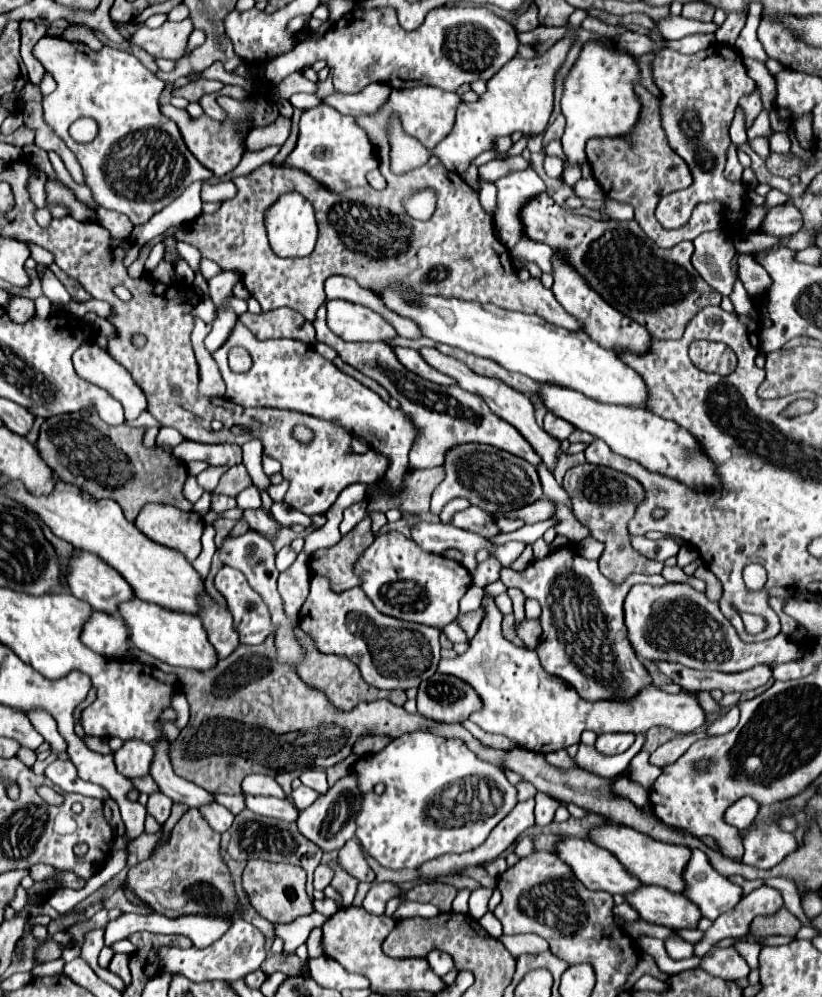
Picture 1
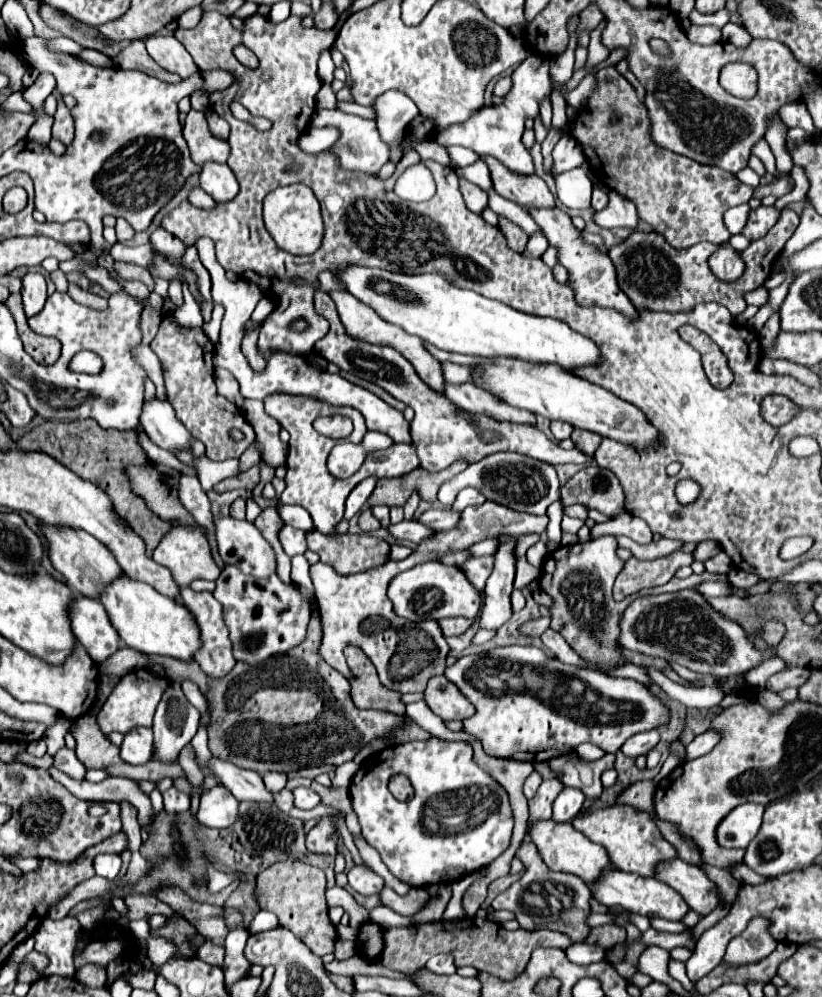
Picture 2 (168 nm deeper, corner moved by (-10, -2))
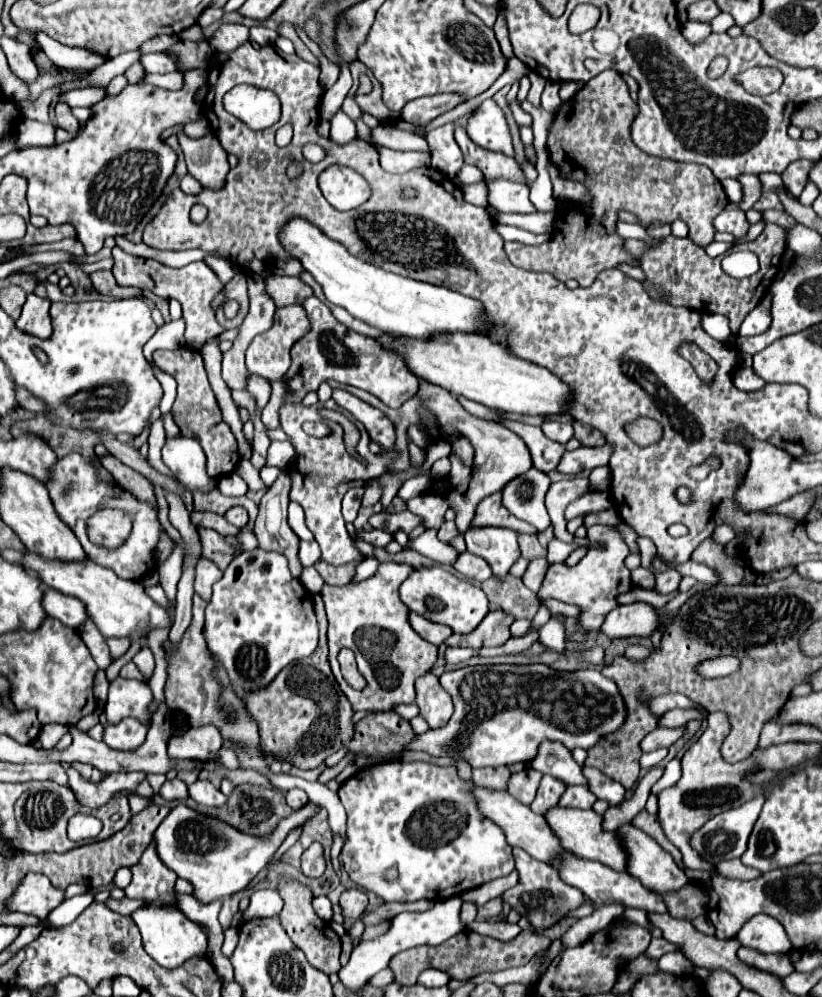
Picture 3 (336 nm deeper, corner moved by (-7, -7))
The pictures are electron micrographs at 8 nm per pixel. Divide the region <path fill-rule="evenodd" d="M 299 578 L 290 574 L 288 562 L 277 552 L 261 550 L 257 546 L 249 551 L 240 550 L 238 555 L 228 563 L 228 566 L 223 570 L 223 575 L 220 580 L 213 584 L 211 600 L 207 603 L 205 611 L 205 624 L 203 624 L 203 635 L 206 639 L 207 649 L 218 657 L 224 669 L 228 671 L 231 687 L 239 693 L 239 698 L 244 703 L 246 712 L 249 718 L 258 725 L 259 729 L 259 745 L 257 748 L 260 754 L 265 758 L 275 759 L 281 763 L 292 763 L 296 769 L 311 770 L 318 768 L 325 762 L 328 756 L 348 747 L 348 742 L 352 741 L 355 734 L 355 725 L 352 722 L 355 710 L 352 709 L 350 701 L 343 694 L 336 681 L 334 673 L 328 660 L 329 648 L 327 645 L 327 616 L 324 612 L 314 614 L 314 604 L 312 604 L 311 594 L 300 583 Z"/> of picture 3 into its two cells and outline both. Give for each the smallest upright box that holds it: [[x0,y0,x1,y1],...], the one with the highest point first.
[[203,546,319,693],[239,612,355,771]]

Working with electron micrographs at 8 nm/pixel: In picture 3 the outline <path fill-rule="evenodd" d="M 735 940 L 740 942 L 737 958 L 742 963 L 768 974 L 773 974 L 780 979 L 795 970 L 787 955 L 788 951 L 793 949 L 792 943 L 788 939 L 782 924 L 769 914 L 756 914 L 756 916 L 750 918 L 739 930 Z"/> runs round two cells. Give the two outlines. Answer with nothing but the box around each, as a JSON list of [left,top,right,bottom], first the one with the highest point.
[[735,913,793,954],[737,947,795,979]]

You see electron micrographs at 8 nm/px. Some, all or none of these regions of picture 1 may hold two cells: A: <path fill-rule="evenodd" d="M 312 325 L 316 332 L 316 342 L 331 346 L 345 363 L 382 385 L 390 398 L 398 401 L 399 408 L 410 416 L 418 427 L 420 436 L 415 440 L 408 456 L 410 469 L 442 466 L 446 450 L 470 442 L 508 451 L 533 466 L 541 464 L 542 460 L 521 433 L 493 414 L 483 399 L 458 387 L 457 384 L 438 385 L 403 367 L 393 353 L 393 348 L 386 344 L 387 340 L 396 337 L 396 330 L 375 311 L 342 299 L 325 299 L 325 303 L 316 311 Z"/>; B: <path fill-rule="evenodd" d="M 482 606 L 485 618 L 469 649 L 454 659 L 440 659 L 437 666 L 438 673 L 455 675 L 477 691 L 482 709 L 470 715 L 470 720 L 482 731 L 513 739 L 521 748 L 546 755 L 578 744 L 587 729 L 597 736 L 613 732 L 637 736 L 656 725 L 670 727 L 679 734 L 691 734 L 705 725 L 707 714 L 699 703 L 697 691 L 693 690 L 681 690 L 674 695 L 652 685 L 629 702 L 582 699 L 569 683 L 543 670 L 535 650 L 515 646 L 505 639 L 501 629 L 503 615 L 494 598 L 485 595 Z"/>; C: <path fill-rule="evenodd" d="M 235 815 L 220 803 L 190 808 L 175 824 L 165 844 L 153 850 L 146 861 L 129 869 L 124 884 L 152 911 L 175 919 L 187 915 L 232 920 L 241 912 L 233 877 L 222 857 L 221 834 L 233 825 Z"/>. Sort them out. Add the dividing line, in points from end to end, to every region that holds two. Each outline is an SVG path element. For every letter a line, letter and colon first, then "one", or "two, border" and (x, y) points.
A: two, border (325, 303), (325, 321), (335, 334), (350, 341), (385, 342)
B: one
C: two, border (198, 809), (205, 821), (220, 834)

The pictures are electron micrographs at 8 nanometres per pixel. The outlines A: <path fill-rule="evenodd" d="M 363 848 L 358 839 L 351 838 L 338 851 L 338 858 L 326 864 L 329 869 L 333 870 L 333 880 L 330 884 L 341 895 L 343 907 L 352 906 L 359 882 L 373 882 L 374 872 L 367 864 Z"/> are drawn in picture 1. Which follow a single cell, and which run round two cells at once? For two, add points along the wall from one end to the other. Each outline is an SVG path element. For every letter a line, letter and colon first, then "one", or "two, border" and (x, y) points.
A: two, border (338, 858), (337, 860), (340, 864), (359, 881)

